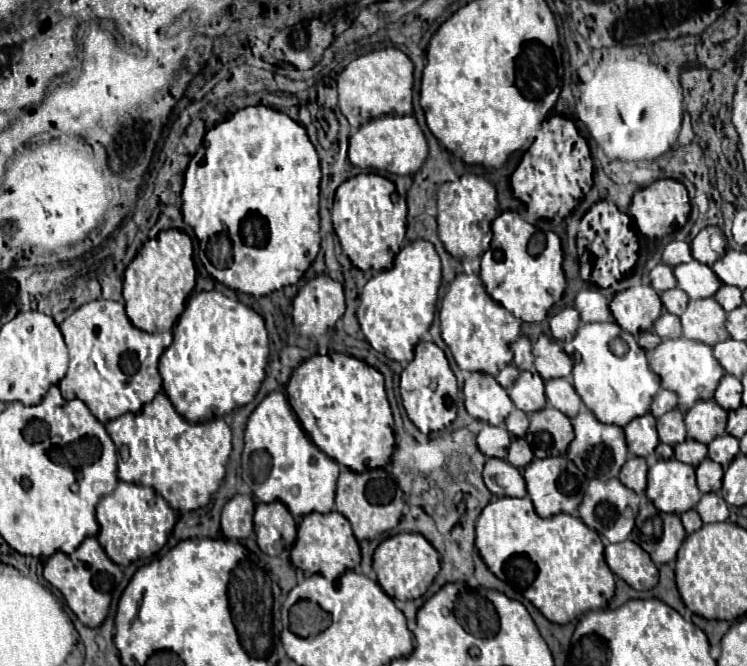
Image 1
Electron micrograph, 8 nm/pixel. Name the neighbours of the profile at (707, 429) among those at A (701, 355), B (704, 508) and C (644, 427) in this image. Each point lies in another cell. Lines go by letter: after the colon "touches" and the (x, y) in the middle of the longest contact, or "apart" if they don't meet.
A: touches (697, 401)
B: apart
C: apart

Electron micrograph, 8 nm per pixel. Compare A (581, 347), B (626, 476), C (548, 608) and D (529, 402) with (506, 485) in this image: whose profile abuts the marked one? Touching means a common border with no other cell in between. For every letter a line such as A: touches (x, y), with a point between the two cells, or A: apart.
A: apart
B: apart
C: touches (510, 496)
D: apart

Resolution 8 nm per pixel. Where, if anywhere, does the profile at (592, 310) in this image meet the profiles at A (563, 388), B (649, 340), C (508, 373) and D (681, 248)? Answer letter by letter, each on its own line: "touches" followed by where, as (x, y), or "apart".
A: apart
B: apart
C: apart
D: apart

